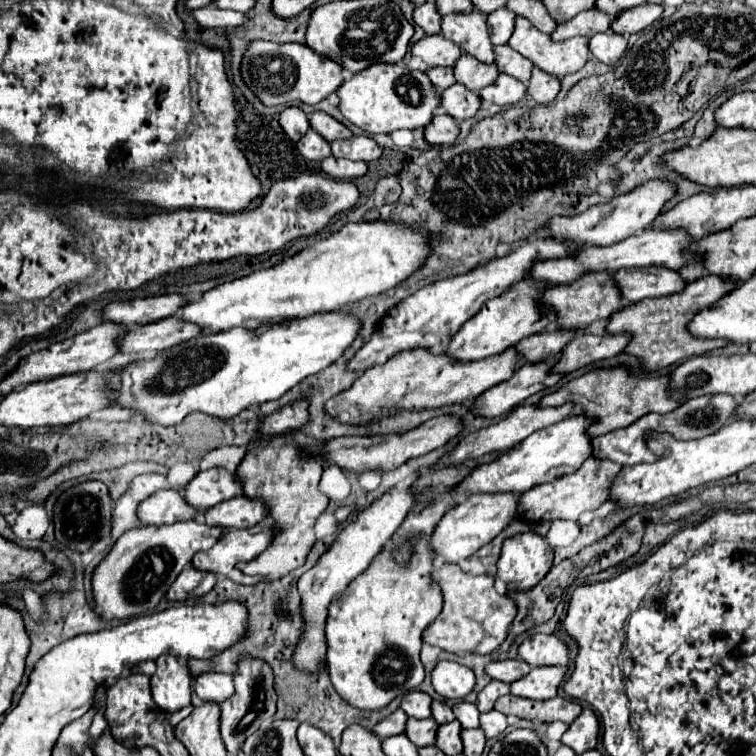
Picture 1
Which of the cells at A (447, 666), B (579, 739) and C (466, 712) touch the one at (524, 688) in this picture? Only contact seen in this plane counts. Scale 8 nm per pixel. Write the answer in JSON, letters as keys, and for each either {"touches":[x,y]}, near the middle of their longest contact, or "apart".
{"A":"apart","B":"apart","C":"apart"}

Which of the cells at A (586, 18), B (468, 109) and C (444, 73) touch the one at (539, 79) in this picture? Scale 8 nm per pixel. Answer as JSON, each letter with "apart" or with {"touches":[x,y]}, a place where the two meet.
{"A":"apart","B":"apart","C":"apart"}

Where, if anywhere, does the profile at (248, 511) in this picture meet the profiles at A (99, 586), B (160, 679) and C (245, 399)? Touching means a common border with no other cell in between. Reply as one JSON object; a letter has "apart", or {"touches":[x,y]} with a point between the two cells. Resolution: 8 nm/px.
{"A":{"touches":[214,526]},"B":"apart","C":"apart"}

